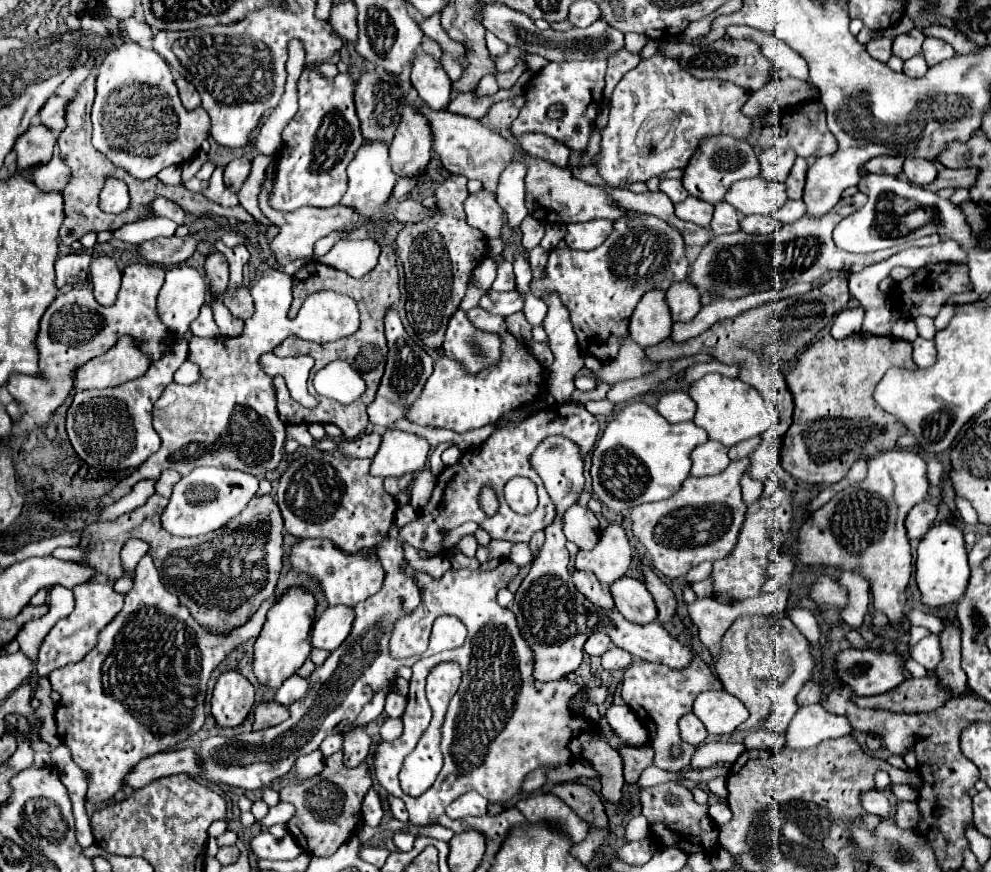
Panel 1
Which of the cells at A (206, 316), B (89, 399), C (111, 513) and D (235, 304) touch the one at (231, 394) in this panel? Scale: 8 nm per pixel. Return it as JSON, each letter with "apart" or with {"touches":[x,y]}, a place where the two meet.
{"A":{"touches":[206,337]},"B":{"touches":[153,427]},"C":{"touches":[130,491]},"D":{"touches":[252,302]}}

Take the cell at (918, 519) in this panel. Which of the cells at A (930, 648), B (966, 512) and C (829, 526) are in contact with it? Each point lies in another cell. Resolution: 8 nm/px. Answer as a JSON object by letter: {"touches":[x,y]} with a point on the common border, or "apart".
{"A":"apart","B":"apart","C":{"touches":[905,518]}}

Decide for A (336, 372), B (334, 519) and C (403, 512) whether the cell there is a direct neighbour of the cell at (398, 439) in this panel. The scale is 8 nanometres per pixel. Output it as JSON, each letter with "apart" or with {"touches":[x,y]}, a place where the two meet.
{"A":"apart","B":{"touches":[373,475]},"C":"apart"}

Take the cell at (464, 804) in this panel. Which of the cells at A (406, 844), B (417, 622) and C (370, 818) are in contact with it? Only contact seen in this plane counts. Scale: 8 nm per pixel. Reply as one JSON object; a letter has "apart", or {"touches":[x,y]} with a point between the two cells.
{"A":"apart","B":{"touches":[466,793]},"C":"apart"}

